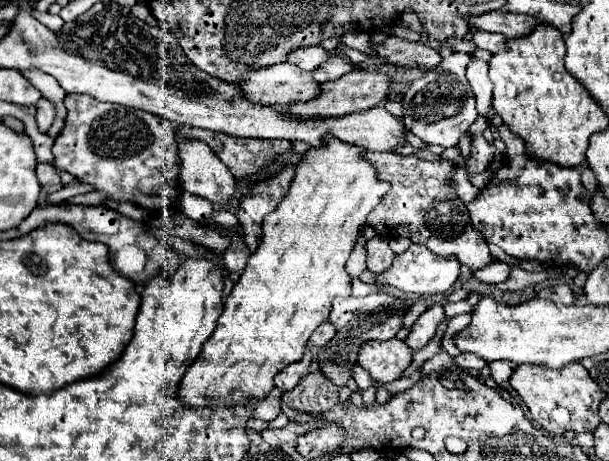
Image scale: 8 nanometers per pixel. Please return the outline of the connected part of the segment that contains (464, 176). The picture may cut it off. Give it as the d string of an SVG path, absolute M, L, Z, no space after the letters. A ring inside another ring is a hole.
M452 162L454 164L454 178L452 178L452 182L454 182L454 190L456 190L456 194L460 196L460 200L462 202L470 202L470 200L474 200L474 196L480 192L470 180L468 180L468 172L464 170L464 168L460 168L456 162Z

